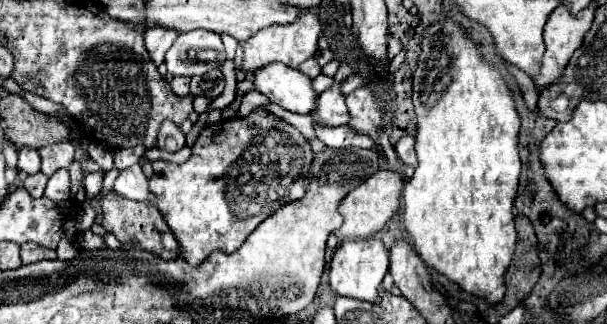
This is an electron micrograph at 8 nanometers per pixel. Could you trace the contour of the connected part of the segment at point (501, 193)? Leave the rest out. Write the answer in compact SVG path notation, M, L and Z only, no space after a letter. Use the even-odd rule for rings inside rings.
M440 20L438 24L424 30L420 38L420 60L414 74L414 106L418 116L418 134L416 134L416 154L418 154L418 168L414 176L404 186L404 226L408 232L408 242L416 250L416 254L426 262L426 266L434 268L436 272L444 274L450 282L456 282L464 292L474 294L476 298L482 298L486 304L494 306L498 304L506 294L504 274L510 266L510 260L514 256L514 244L516 244L516 230L514 230L514 214L512 204L518 190L518 176L520 176L520 156L518 156L518 130L520 130L520 118L514 108L514 100L510 94L510 88L502 80L500 72L486 64L480 58L478 46L472 42L472 38L452 20Z

